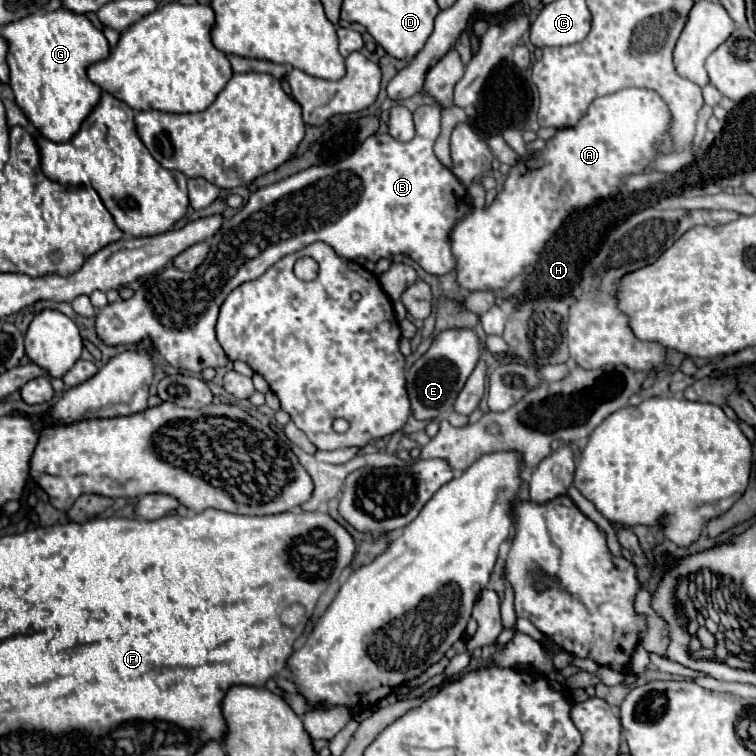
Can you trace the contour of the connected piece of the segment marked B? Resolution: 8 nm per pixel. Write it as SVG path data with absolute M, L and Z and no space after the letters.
M437 102L431 106L419 106L415 110L415 138L409 142L393 140L389 134L373 134L351 156L333 166L311 166L285 180L259 188L231 220L221 224L217 234L209 240L211 252L207 260L195 272L189 274L175 266L167 266L163 272L149 278L131 300L113 302L101 308L95 316L99 338L109 346L151 340L169 364L189 372L201 372L209 366L225 366L229 358L215 338L215 322L223 300L243 282L259 278L283 256L319 240L327 242L339 256L349 260L365 258L377 262L379 258L391 258L393 254L407 254L429 274L443 276L453 272L455 256L451 252L449 236L453 226L473 210L473 204L467 188L433 154L435 140L441 132L441 110L441 104Z

